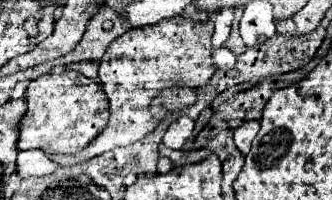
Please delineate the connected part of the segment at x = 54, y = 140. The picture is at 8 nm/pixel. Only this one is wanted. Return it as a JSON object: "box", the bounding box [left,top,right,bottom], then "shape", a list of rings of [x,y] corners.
{"box":[19,70,109,154],"shape":[[[65,70],[61,74],[43,74],[31,80],[23,98],[27,104],[27,112],[19,122],[19,150],[41,148],[45,154],[75,154],[83,150],[91,140],[95,140],[101,128],[109,122],[109,100],[103,94],[103,86],[75,70]]]}

